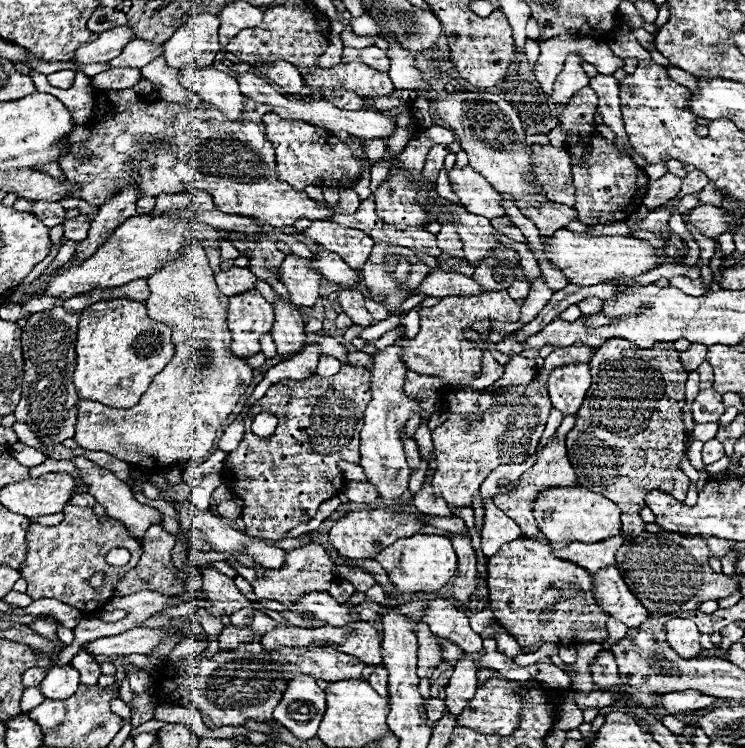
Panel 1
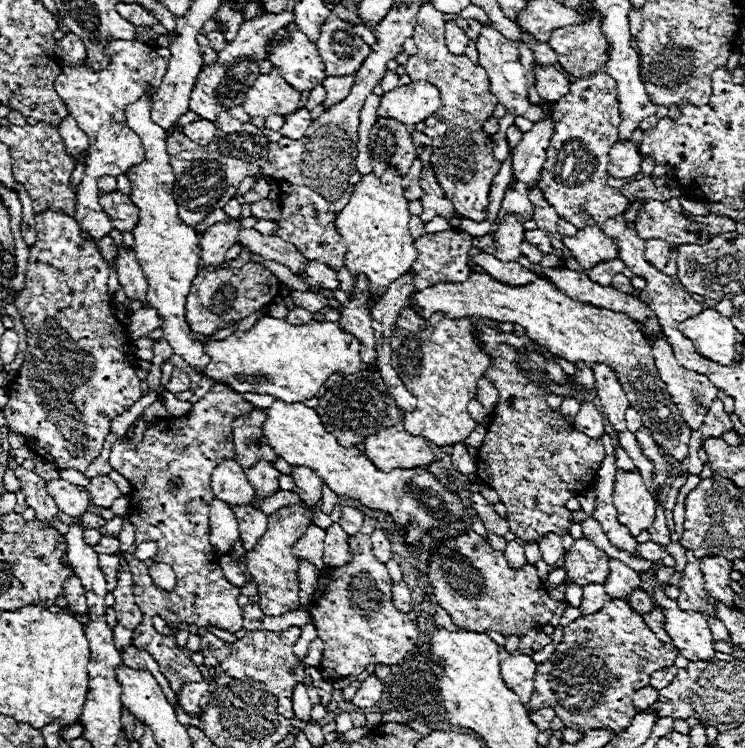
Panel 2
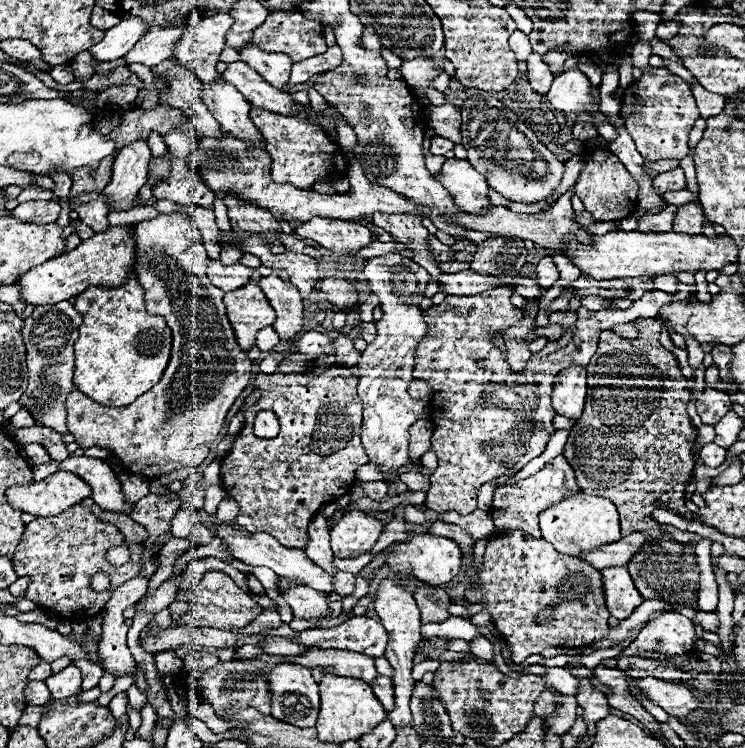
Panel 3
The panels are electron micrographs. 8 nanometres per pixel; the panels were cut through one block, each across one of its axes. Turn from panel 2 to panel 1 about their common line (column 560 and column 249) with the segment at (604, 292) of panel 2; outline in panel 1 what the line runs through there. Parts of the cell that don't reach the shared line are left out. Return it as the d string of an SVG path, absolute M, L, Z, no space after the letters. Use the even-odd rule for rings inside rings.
M230 268L228 272L218 272L216 274L216 284L222 294L226 296L236 296L244 294L248 290L256 288L256 276L250 272L250 268Z

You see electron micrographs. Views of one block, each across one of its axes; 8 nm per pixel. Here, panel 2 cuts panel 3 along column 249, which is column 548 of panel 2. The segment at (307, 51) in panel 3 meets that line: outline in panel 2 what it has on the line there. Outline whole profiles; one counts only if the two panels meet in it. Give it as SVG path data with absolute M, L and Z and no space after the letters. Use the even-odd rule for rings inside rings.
M596 10L590 12L584 12L586 20L582 26L558 28L548 40L548 46L558 54L558 62L576 78L602 70L608 60L608 42L600 30L600 16ZM590 12L594 18L588 18Z

